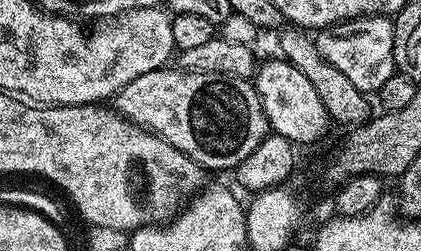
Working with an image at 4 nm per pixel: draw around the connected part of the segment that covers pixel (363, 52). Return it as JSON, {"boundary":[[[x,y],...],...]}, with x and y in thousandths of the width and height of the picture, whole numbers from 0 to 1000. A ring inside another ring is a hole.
{"boundary":[[[850,64],[843,80],[817,80],[810,96],[789,96],[781,112],[762,116],[753,131],[751,171],[758,215],[808,279],[846,343],[846,359],[862,375],[888,375],[922,311],[941,295],[936,263],[936,84],[924,64]]]}

